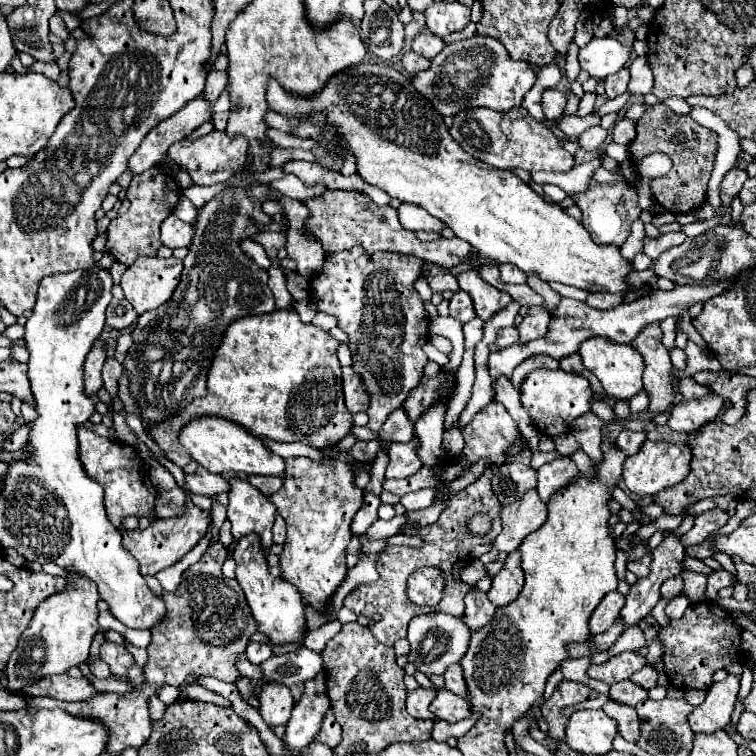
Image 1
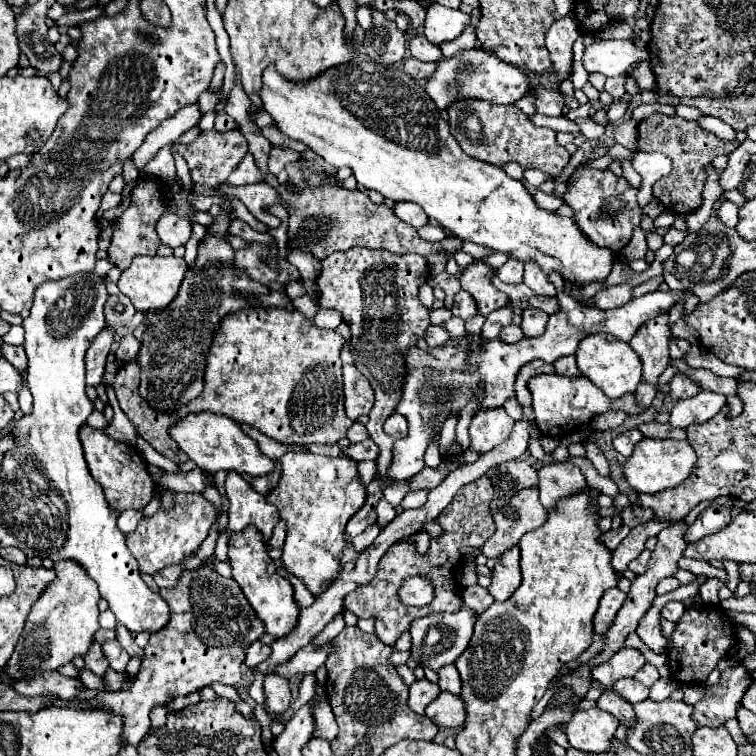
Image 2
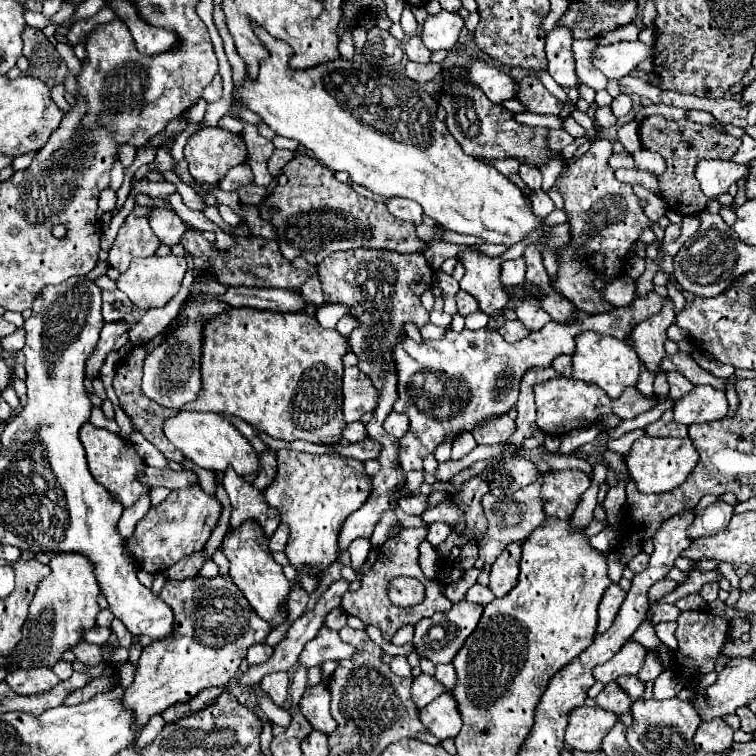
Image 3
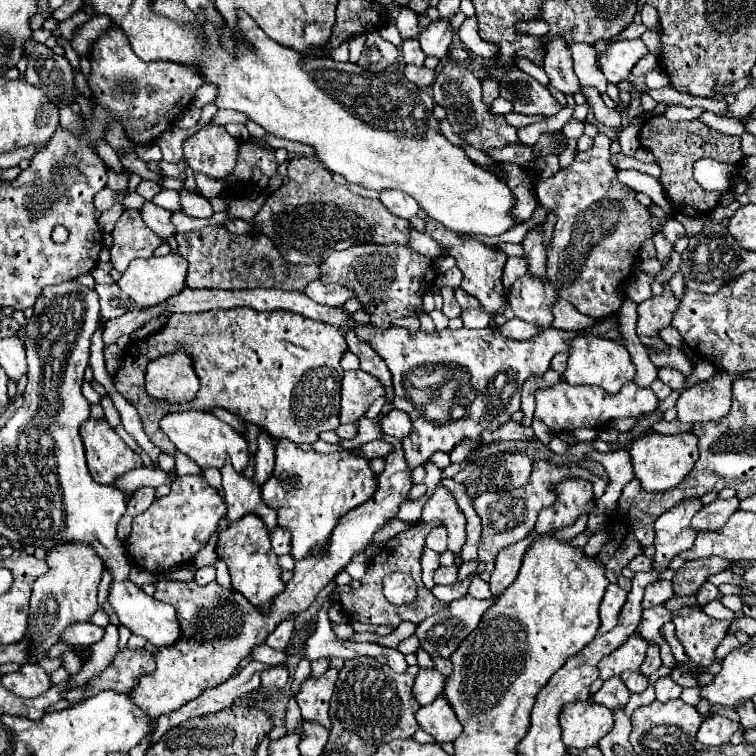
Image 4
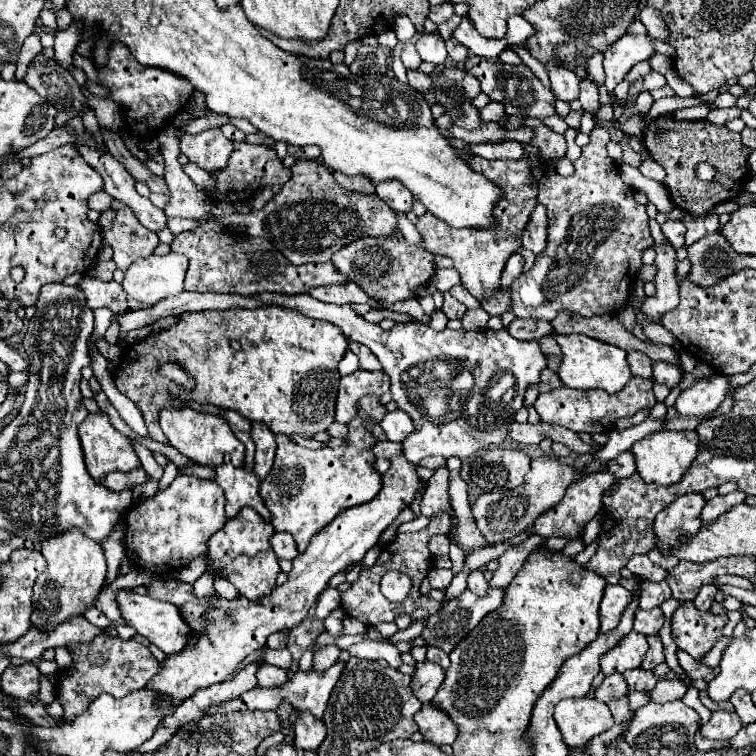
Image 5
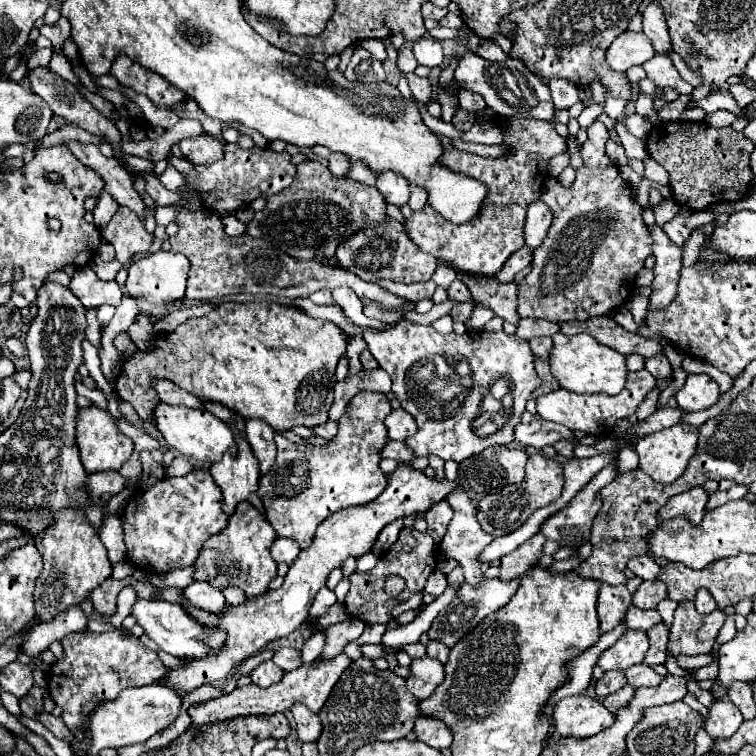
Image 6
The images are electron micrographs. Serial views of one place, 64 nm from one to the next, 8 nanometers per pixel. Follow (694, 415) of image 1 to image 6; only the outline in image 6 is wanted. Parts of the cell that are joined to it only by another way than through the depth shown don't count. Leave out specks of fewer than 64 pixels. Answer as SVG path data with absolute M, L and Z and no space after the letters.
M690 374L684 388L674 398L684 412L706 410L720 400L720 386L708 374Z

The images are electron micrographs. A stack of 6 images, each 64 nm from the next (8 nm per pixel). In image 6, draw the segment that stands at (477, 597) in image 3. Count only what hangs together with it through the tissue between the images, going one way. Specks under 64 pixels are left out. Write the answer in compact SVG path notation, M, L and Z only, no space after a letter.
M452 460L446 462L446 480L448 480L448 482L456 482L456 486L452 488L452 492L446 496L448 504L450 504L452 510L454 510L454 518L452 518L452 522L450 522L450 526L448 526L446 536L444 536L442 542L440 542L440 548L446 552L446 556L450 556L450 558L454 558L454 560L458 560L458 562L462 564L466 582L472 584L472 586L478 586L478 584L482 582L484 574L482 574L480 564L476 562L476 558L478 558L478 554L480 554L494 538L492 538L492 536L486 536L486 534L482 532L482 528L480 528L480 524L478 524L478 520L476 520L476 508L474 508L474 504L470 502L464 486L460 484L458 464L452 462Z

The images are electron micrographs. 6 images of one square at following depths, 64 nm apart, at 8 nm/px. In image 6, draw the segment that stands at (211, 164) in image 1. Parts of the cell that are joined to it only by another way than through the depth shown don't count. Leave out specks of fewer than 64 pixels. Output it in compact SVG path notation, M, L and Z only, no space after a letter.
M200 134L196 138L186 138L178 144L182 154L192 162L192 164L212 164L224 158L224 148L226 142L220 138L214 138L210 134Z

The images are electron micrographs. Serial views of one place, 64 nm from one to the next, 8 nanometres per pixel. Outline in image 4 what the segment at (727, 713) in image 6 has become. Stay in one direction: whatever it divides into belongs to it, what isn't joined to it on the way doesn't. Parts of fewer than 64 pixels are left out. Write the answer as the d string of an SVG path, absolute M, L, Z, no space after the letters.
M718 714L706 718L696 734L696 740L710 748L710 746L722 746L722 744L728 744L730 742L730 736L740 728L738 722L732 722L728 718L722 718Z

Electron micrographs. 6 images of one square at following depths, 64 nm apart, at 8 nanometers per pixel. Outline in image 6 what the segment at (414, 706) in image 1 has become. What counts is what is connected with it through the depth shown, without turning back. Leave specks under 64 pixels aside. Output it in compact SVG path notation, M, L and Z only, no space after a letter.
M428 656L416 658L412 660L410 666L410 676L406 678L408 690L418 698L418 700L426 700L432 696L432 692L440 686L440 682L444 680L444 666Z

